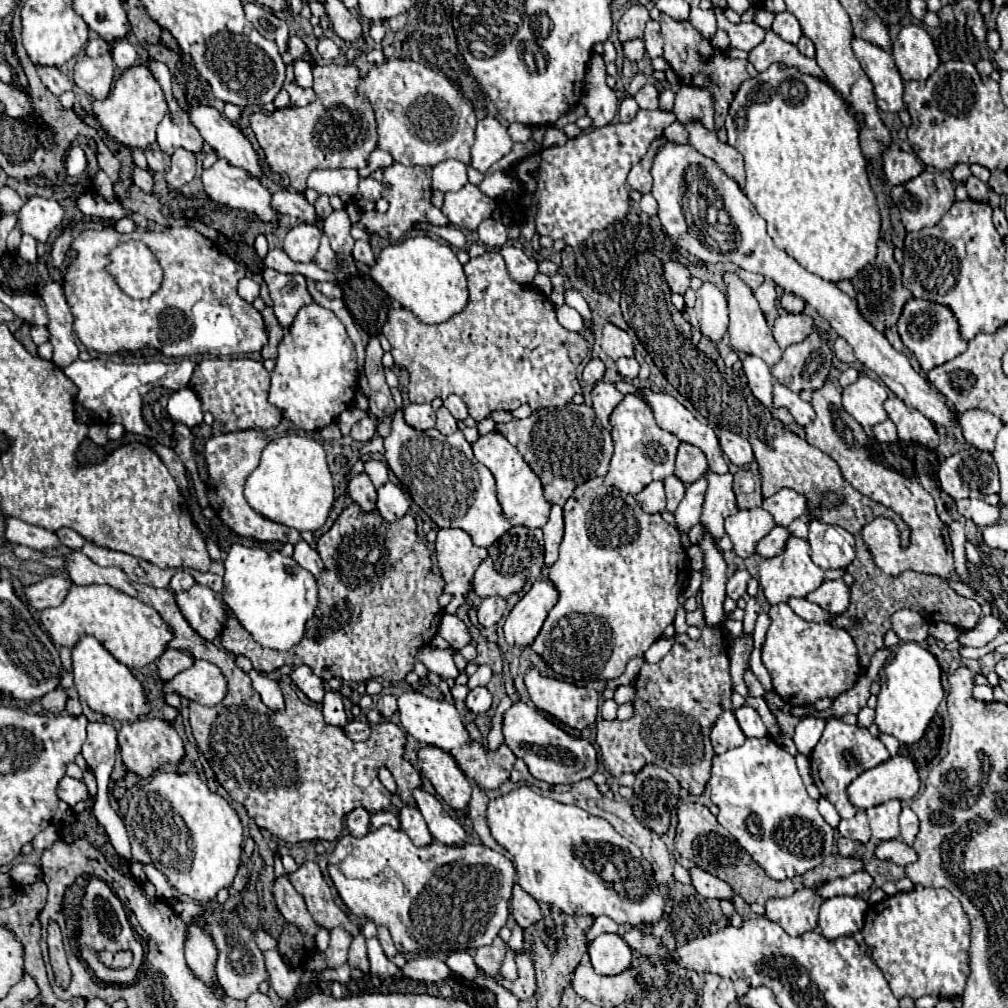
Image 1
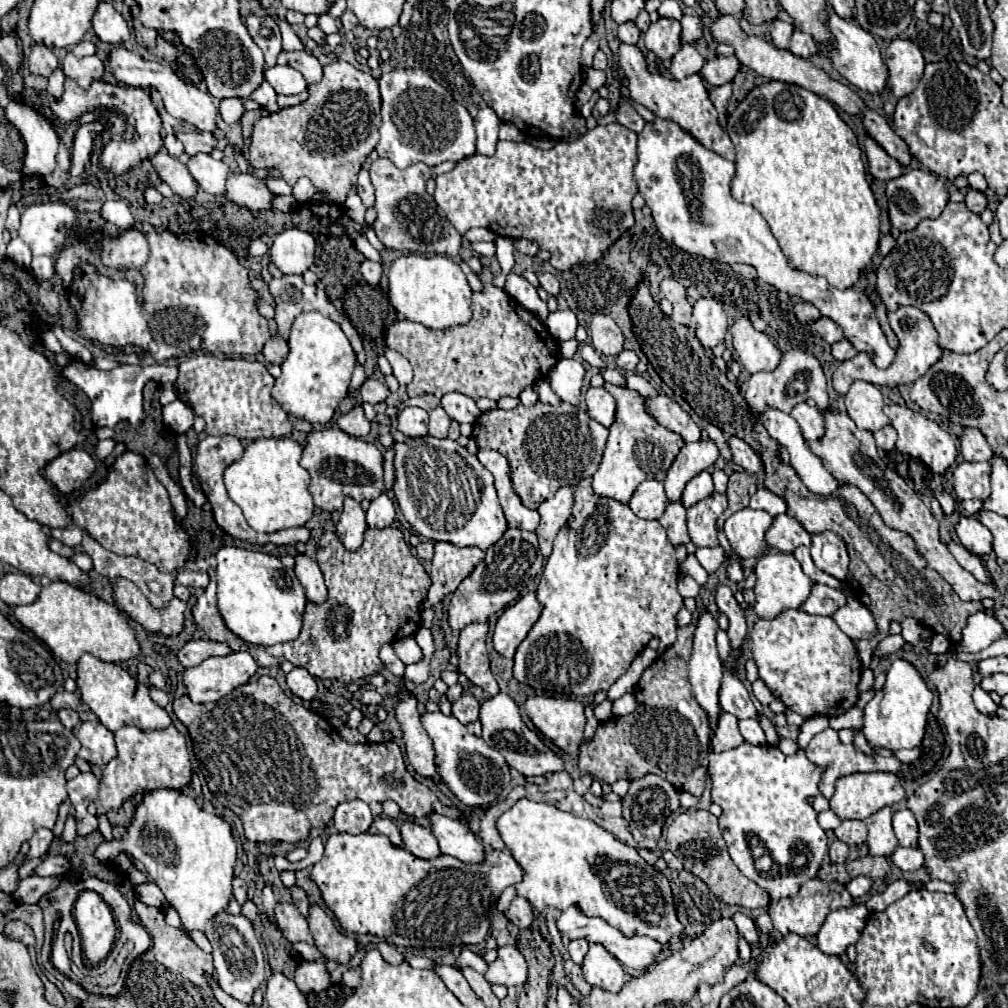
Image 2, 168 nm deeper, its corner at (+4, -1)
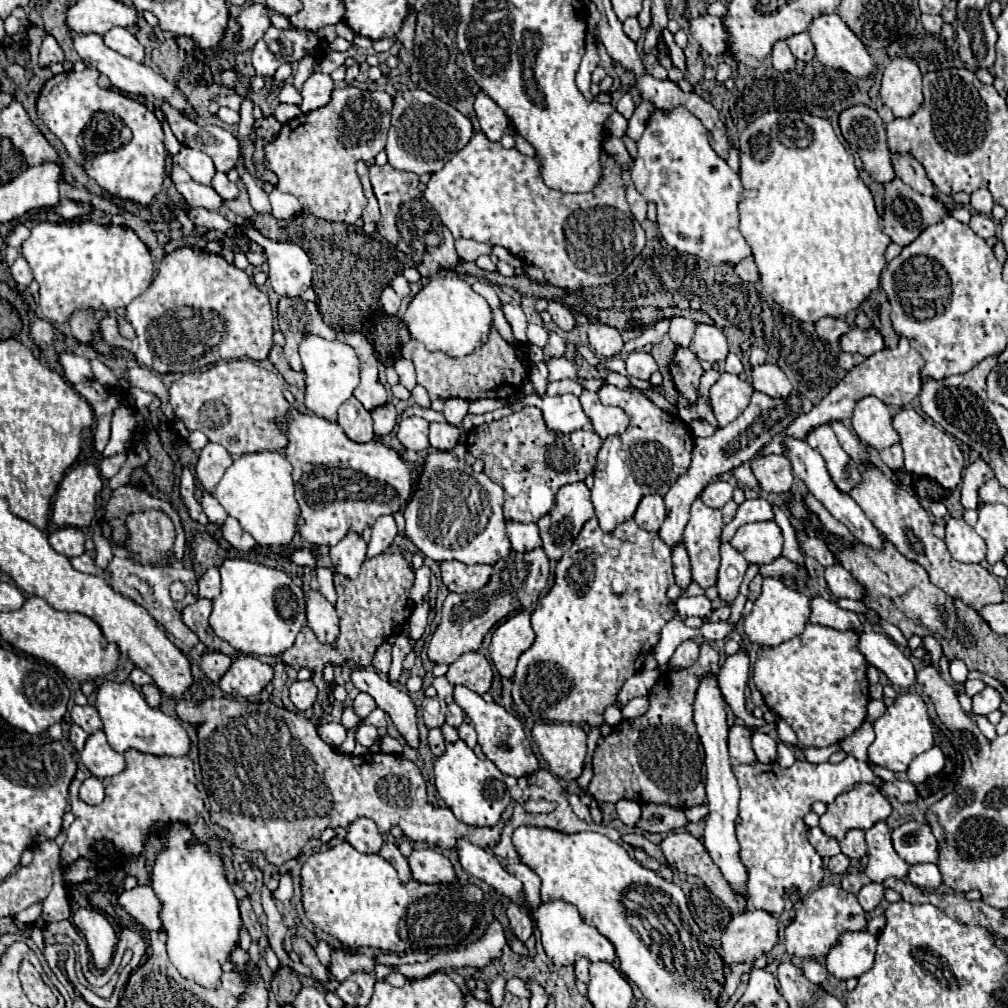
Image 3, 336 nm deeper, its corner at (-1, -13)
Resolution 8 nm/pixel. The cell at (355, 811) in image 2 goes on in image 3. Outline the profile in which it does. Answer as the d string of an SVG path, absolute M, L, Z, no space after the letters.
M357 818L353 824L347 828L347 838L345 838L355 850L359 852L379 852L383 838L369 818Z

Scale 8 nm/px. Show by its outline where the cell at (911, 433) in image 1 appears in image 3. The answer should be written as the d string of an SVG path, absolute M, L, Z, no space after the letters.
M901 410L893 416L893 428L901 436L901 446L905 454L905 470L913 472L917 476L927 476L937 480L943 488L953 490L961 482L961 470L963 470L963 454L959 446L941 430L937 430L929 420L925 420L915 410Z

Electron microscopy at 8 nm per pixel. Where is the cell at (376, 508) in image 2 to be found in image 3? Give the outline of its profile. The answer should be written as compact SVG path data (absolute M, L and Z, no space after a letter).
M379 516L373 524L373 534L369 540L369 548L367 548L367 556L377 556L383 554L395 540L397 536L397 524L393 520L393 516Z

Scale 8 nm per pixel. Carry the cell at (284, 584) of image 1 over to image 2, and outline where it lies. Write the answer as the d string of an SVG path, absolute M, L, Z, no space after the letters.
M224 546L216 552L218 612L230 632L248 644L274 646L294 640L302 628L306 594L294 570L284 570L282 562L270 554Z

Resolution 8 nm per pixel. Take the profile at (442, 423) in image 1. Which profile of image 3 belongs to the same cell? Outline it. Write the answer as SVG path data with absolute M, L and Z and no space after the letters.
M433 422L429 428L429 442L431 442L431 448L435 448L435 450L455 448L459 436L461 436L461 430L451 424L435 424Z

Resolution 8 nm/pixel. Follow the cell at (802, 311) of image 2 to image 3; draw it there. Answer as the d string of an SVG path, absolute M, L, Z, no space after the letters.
M825 316L825 318L821 318L821 320L815 322L815 330L817 330L819 338L829 340L829 342L837 342L849 330L849 324L843 318Z

